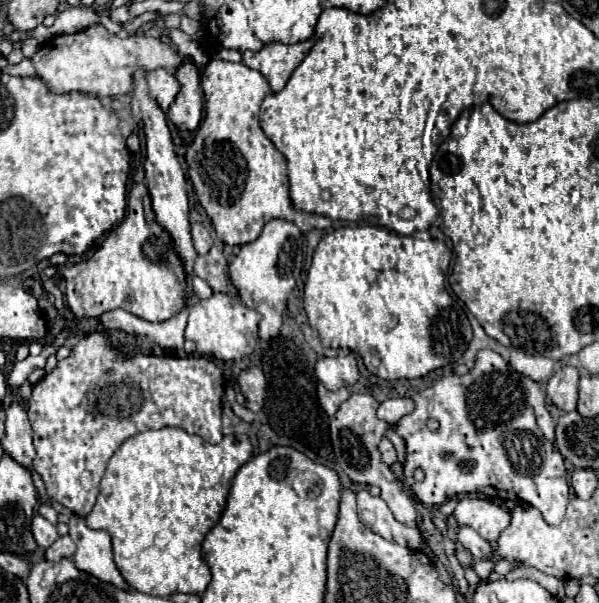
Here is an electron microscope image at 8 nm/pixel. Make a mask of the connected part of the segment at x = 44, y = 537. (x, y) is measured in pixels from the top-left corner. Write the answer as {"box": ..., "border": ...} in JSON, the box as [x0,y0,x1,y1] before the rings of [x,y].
{"box":[31,516,59,548],"border":[[[35,516],[33,518],[33,522],[31,522],[31,532],[33,532],[33,536],[35,536],[35,542],[37,542],[37,546],[39,548],[49,548],[57,538],[59,538],[59,534],[57,534],[57,528],[49,522],[49,520],[45,520],[43,516]]]}

